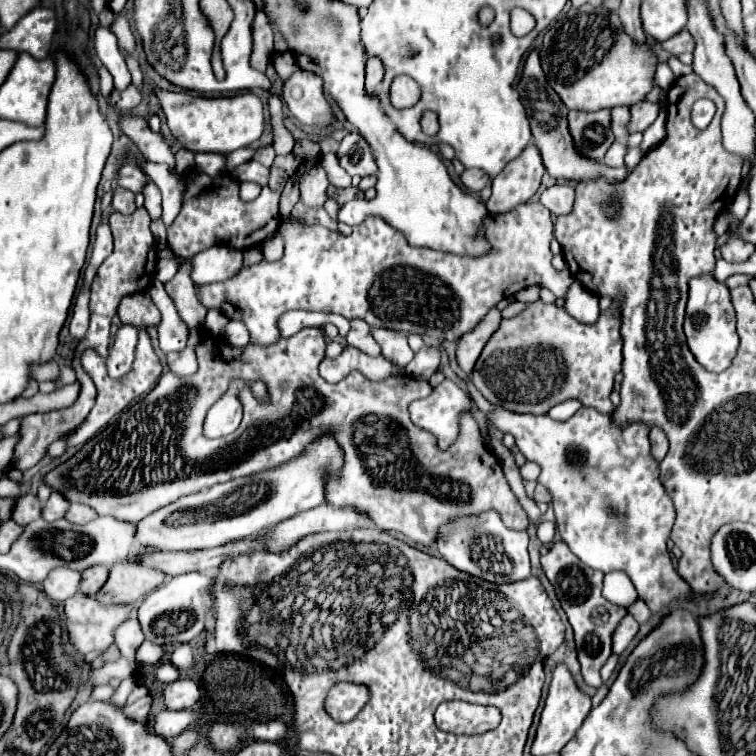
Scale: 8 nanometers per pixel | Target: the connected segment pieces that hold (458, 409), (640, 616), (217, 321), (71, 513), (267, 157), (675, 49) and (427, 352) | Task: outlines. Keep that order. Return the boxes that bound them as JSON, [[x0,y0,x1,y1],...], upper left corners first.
[[409,380,471,448],[627,598,651,624],[205,310,229,336],[65,504,97,524],[253,146,275,168],[661,30,693,56],[405,348,441,380]]

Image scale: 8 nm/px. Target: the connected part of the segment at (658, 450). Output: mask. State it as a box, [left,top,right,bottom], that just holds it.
[649,426,669,460]

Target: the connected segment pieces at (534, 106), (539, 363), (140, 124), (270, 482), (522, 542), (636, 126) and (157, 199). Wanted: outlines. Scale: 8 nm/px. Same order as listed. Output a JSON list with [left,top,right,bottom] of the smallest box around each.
[[515,50,625,182],[471,300,623,414],[121,114,175,168],[135,434,343,550],[435,510,531,582],[627,102,657,134],[143,182,161,218]]

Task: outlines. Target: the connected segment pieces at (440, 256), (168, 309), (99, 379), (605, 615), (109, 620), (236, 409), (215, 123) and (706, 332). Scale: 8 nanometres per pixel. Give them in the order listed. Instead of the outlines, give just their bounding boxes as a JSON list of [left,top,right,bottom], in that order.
[[201,204,573,344],[149,282,189,352],[63,328,163,448],[541,540,627,688],[63,592,133,656],[203,378,247,438],[155,90,263,154],[685,274,739,372]]

